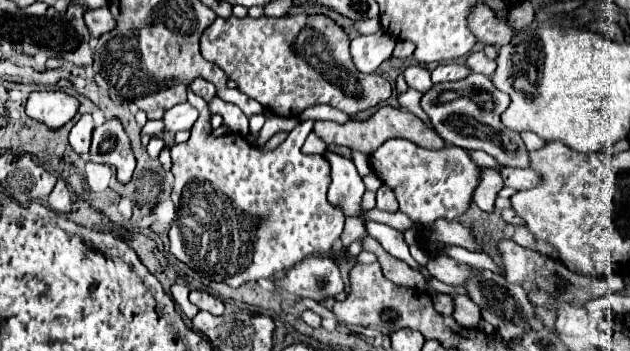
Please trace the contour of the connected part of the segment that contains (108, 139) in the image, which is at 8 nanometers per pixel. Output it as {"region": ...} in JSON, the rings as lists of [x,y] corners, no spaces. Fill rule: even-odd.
{"region":[[[118,118],[106,120],[102,126],[94,128],[90,160],[114,166],[118,182],[130,182],[132,172],[136,168],[136,158],[130,150],[130,140]]]}

